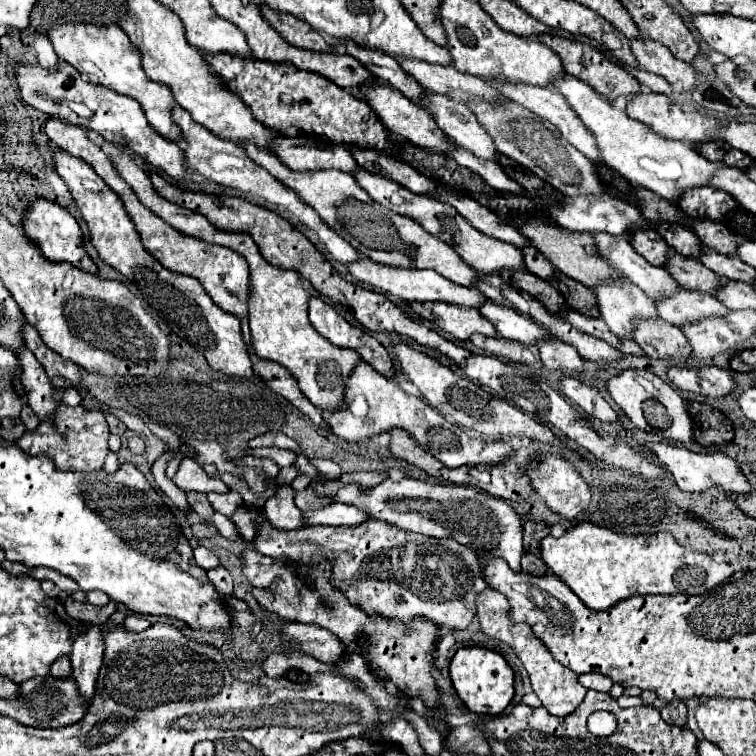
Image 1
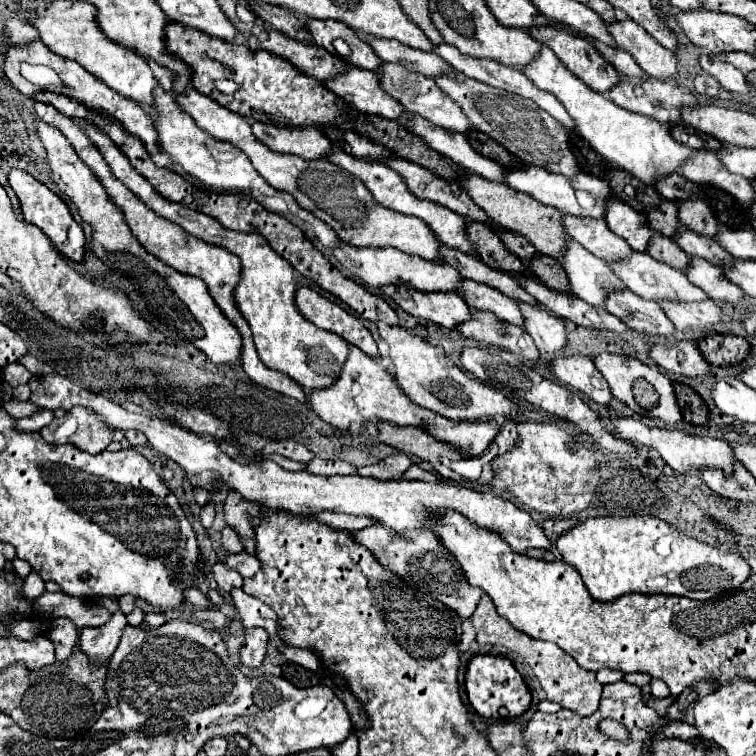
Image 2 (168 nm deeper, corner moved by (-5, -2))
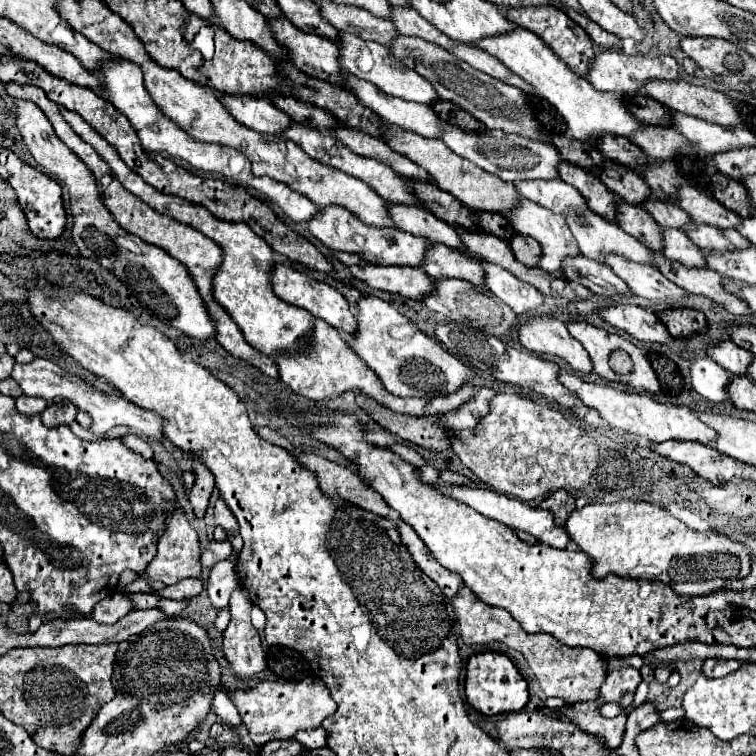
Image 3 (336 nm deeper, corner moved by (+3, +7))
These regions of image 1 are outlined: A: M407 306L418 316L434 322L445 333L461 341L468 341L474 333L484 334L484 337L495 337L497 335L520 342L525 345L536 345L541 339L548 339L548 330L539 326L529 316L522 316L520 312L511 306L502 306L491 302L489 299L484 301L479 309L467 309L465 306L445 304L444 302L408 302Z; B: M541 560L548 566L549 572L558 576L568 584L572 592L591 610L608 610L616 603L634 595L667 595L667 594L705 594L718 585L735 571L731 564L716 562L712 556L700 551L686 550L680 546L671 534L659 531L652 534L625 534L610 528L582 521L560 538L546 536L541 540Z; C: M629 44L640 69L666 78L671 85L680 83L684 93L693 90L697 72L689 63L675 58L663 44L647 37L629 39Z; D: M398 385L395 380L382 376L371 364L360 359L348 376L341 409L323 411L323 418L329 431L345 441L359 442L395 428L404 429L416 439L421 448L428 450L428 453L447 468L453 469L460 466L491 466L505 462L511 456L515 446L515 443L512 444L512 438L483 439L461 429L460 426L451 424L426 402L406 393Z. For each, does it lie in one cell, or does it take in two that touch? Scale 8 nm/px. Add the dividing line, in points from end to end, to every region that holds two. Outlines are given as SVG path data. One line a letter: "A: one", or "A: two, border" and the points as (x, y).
A: two, border (479, 309), (478, 311), (493, 325), (497, 334)
B: one
C: one
D: one

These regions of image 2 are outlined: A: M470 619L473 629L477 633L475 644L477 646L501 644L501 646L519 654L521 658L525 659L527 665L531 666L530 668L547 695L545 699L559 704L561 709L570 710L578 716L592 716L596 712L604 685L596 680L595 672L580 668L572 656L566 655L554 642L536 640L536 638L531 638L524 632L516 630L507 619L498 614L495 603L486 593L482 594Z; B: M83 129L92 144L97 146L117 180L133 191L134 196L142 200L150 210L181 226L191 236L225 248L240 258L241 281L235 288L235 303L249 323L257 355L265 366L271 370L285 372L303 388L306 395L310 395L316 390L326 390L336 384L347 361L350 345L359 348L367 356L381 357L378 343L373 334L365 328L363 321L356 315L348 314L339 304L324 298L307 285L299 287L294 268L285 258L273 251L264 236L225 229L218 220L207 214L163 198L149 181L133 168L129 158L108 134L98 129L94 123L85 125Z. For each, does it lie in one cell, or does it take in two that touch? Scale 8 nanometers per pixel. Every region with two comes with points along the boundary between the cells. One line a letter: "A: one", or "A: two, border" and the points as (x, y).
A: one
B: two, border (298, 286), (294, 297), (296, 308), (318, 328), (336, 333), (349, 345)

